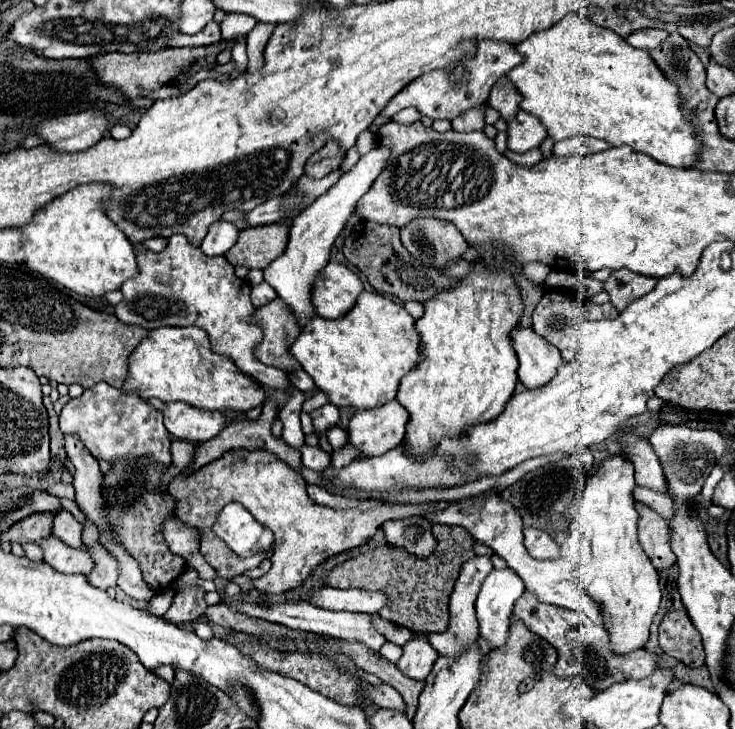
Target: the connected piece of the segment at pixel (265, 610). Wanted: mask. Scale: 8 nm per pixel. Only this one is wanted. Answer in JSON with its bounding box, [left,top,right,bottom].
[227,601,385,651]

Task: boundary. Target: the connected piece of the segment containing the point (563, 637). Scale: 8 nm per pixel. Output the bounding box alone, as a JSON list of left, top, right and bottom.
[513,591,661,691]

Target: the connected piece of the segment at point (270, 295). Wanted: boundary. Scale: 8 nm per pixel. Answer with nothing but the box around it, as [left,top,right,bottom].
[251,283,277,307]

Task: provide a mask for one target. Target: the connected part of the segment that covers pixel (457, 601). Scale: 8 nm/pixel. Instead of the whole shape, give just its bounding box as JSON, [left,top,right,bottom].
[425,555,493,657]

